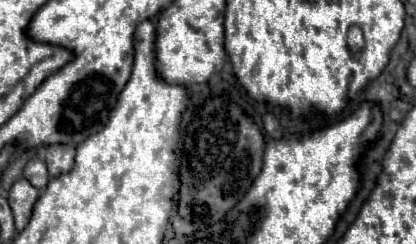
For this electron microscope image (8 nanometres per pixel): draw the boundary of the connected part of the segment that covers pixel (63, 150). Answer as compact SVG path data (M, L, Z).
M51 145L45 149L45 163L51 177L59 177L73 169L75 149L71 145Z

